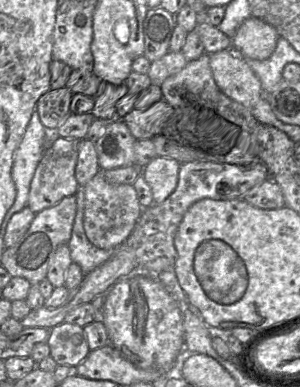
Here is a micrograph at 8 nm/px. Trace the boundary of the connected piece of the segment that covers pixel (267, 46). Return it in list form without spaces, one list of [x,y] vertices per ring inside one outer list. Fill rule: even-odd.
[[[250,16],[231,39],[235,53],[254,60],[268,59],[274,52],[280,35],[270,24]]]

